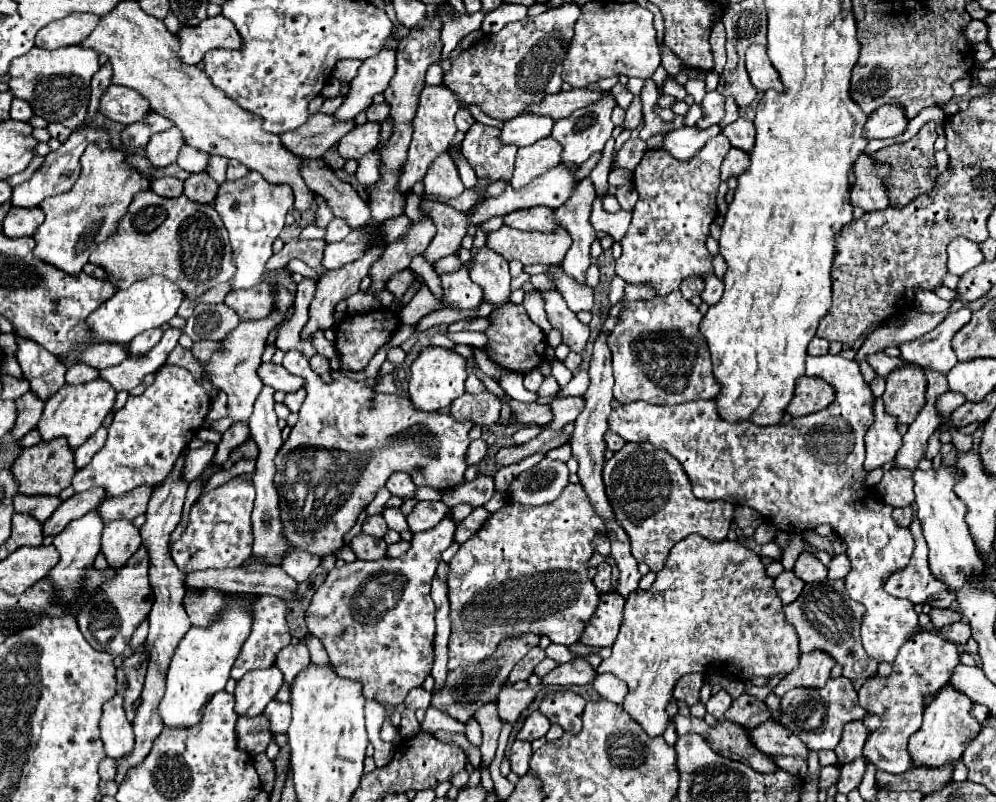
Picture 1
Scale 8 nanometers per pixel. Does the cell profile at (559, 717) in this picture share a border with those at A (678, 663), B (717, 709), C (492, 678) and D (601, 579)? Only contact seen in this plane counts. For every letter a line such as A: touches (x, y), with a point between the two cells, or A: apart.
A: apart
B: apart
C: apart
D: apart

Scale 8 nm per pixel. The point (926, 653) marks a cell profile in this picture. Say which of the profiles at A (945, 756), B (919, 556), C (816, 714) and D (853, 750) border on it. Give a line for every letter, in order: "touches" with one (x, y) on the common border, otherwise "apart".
A: touches (911, 735)
B: apart
C: touches (860, 704)
D: touches (864, 744)

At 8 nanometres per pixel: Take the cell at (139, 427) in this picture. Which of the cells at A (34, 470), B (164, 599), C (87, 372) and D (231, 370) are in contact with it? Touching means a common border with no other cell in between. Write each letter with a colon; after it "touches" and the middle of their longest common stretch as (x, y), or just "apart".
A: touches (72, 477)
B: touches (171, 469)
C: apart
D: touches (208, 381)

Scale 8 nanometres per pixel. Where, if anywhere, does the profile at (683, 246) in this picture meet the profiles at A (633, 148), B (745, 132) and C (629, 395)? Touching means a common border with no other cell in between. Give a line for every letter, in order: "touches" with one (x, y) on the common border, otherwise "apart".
A: touches (640, 160)
B: touches (727, 138)
C: touches (667, 294)

